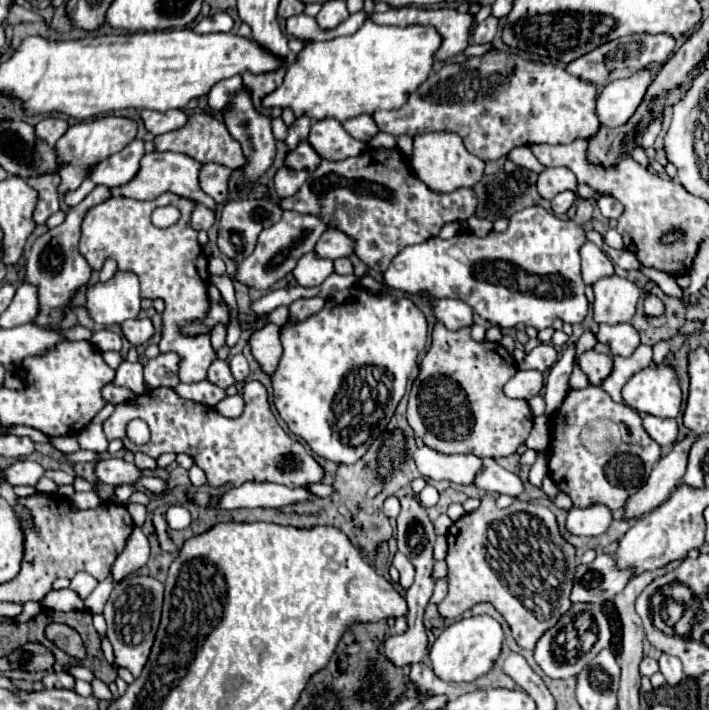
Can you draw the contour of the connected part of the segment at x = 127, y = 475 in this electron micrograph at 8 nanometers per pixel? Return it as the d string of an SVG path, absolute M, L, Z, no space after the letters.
M121 458L97 460L93 472L107 484L133 484L141 476L141 470L135 464L129 464Z

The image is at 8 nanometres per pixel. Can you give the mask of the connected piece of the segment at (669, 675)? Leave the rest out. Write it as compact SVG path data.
M661 654L661 658L659 658L659 668L661 668L667 684L677 686L677 684L683 680L683 668L681 668L679 658L669 656L669 654Z

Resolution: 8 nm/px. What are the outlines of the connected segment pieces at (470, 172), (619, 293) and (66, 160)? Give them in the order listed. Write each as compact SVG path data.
M429 132L413 138L413 154L411 154L411 166L415 174L435 192L453 192L457 188L471 188L475 186L481 176L485 162L481 158L475 158L467 152L463 146L463 140L457 134L451 132Z
M617 274L601 278L593 284L595 302L593 314L597 324L621 324L629 322L635 314L635 306L639 300L639 288Z
M105 116L105 118L95 118L95 120L87 120L87 122L79 122L75 126L71 126L57 142L55 152L59 154L59 162L63 162L63 166L59 166L59 176L61 176L61 184L57 186L59 198L63 200L63 196L71 190L77 190L81 186L81 182L89 176L89 172L103 160L107 160L109 156L121 152L137 134L137 124L129 118L117 118L117 116Z

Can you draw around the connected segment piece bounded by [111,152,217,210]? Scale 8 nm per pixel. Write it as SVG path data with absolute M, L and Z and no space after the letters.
M151 152L145 154L141 160L141 168L137 172L137 176L127 182L125 186L113 188L111 194L113 196L125 196L125 198L135 198L135 200L155 200L157 196L165 194L165 192L173 192L177 196L187 196L195 202L203 202L203 206L207 206L209 210L217 210L217 202L207 196L201 186L199 186L199 170L201 170L201 162L193 160L187 154L177 154L177 152Z

